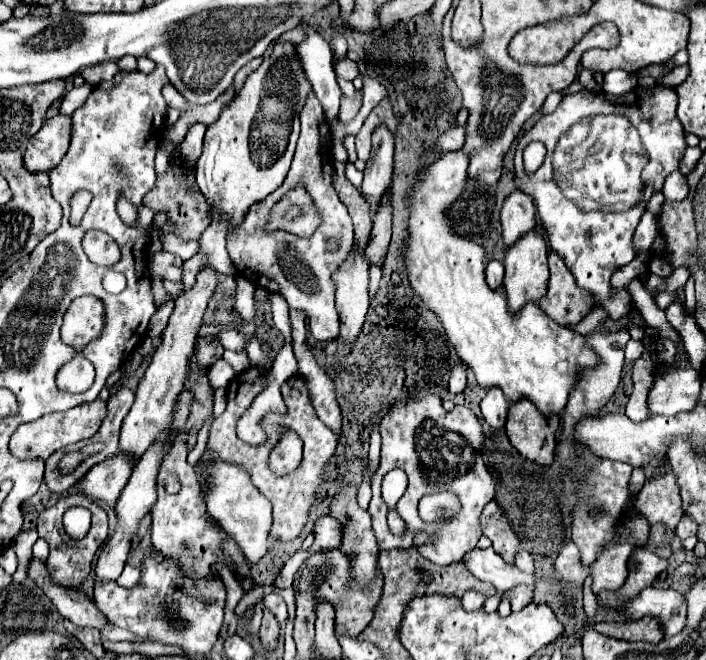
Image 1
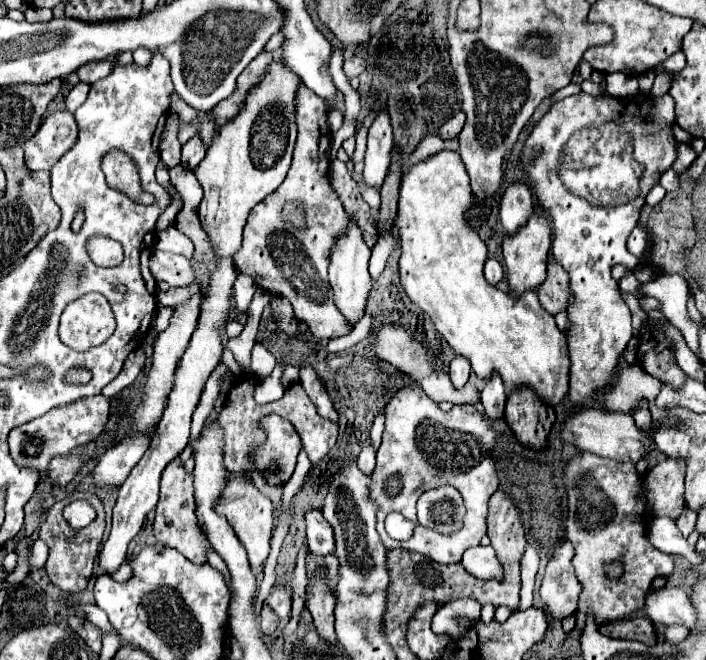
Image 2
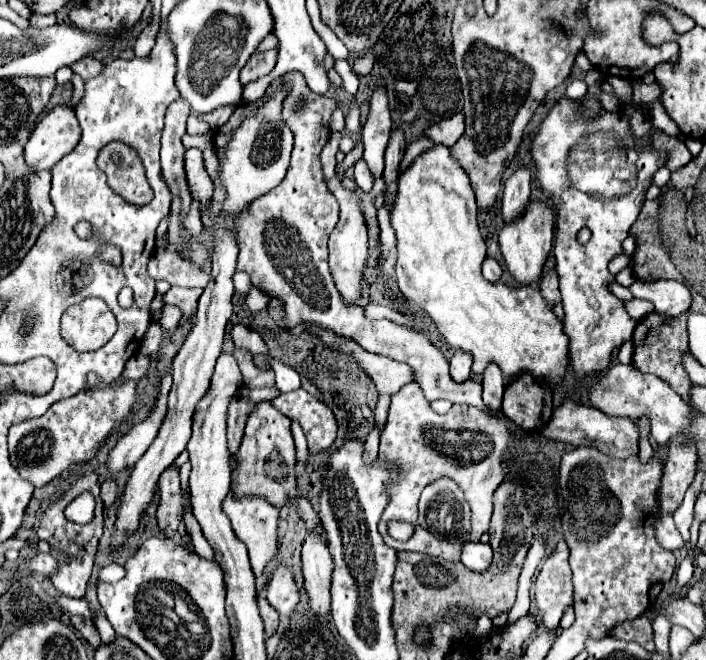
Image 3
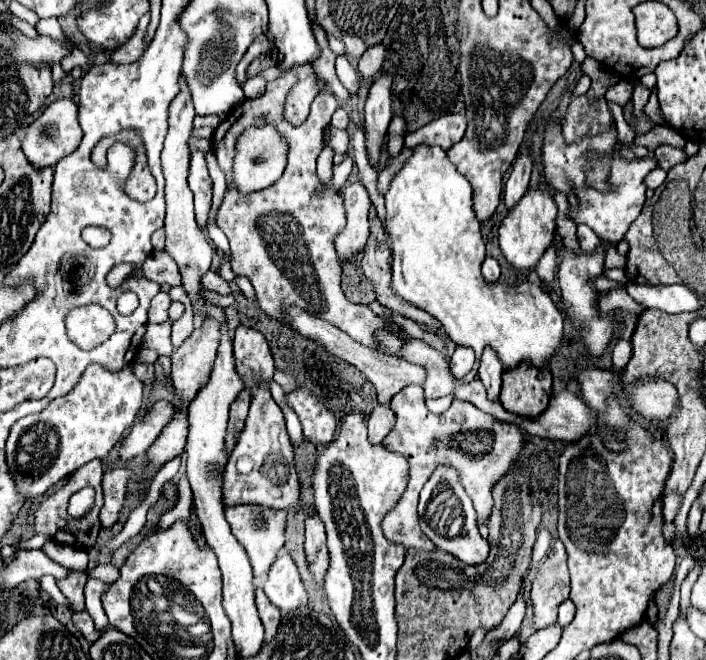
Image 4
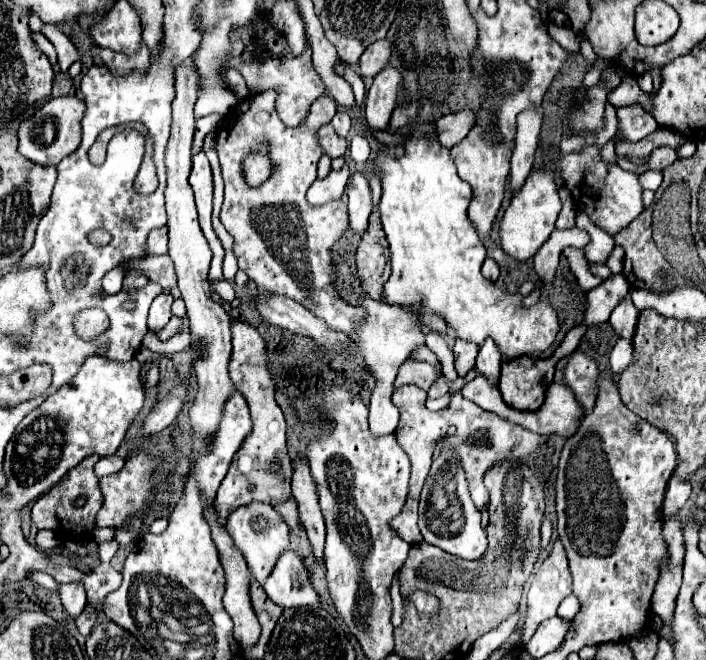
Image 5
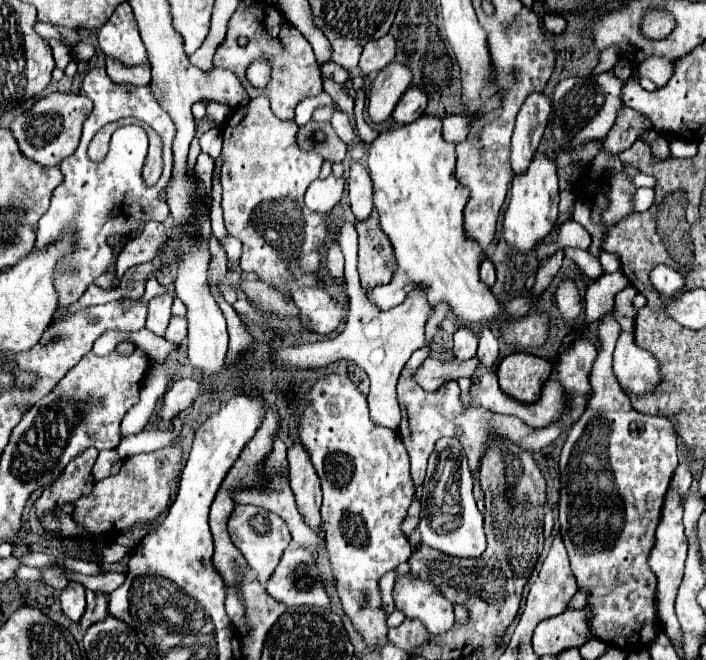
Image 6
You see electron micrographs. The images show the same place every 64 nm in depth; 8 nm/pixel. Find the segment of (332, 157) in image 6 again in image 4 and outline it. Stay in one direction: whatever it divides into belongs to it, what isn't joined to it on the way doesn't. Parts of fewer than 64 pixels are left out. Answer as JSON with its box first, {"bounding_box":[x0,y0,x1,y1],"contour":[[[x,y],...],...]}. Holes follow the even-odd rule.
{"bounding_box":[324,128,350,153],"contour":[[[328,128],[326,134],[324,134],[324,138],[326,138],[326,144],[332,148],[334,153],[347,153],[348,146],[350,146],[348,144],[350,142],[348,132],[336,130],[336,128]]]}

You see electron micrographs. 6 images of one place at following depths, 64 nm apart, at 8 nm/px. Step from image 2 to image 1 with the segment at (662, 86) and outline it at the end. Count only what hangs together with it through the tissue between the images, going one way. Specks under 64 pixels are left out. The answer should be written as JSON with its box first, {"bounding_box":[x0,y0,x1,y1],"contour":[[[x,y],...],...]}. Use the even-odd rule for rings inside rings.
{"bounding_box":[666,64,688,86],"contour":[[[684,64],[684,66],[676,66],[676,68],[668,74],[666,84],[670,84],[670,86],[674,86],[674,84],[682,84],[686,78],[688,78],[688,64]]]}

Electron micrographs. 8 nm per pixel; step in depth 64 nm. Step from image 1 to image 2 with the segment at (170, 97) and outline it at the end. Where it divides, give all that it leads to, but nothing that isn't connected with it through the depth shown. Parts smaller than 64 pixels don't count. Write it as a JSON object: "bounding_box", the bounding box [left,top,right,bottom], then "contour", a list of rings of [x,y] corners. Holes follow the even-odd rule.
{"bounding_box":[170,92,196,122],"contour":[[[176,92],[172,94],[172,106],[170,106],[172,110],[176,110],[178,114],[180,114],[180,118],[184,120],[184,122],[194,122],[196,120],[196,110],[192,108],[192,106],[188,106]]]}

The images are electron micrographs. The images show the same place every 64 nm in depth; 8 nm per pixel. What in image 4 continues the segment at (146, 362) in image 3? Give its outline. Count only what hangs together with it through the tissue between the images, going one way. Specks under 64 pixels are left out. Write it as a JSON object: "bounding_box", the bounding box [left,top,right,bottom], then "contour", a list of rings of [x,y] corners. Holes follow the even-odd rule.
{"bounding_box":[131,361,154,384],"contour":[[[134,361],[131,364],[136,377],[144,384],[150,384],[154,381],[154,365],[144,364]]]}

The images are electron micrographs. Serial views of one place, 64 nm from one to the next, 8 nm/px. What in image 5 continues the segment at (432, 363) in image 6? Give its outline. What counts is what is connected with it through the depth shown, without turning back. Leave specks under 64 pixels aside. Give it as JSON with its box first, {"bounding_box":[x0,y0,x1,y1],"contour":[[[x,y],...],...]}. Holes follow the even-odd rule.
{"bounding_box":[394,360,438,390],"contour":[[[406,360],[400,366],[400,372],[396,374],[396,384],[394,388],[400,388],[404,384],[414,384],[422,390],[428,390],[428,386],[438,378],[438,370],[426,362],[412,362]]]}

